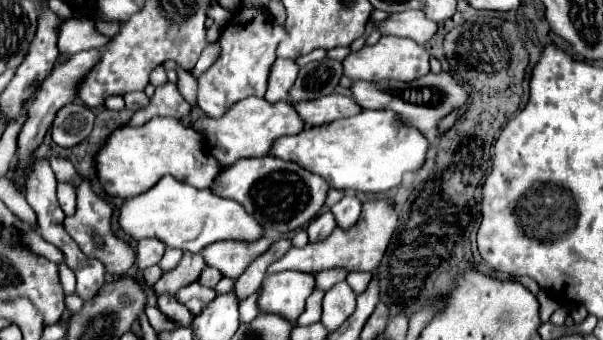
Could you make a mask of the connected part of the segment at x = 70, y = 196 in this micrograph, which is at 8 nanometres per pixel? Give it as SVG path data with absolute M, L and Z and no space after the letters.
M60 182L58 184L58 202L64 210L66 216L72 216L76 210L76 188L70 182Z

